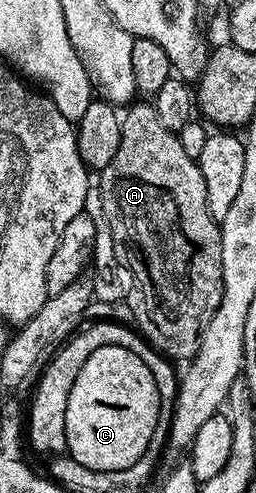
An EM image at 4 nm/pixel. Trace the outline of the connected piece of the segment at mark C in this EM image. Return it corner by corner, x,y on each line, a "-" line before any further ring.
99,348
81,366
69,391
65,412
67,451
86,469
129,469
147,452
159,413
157,385
145,361
129,349

